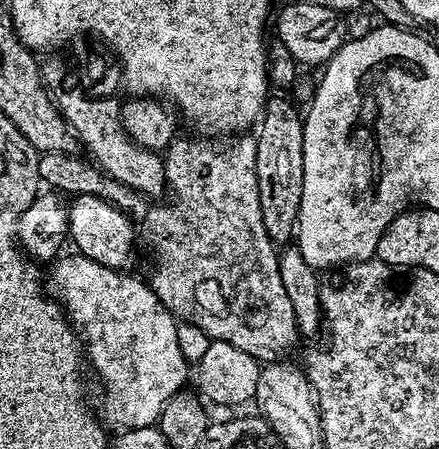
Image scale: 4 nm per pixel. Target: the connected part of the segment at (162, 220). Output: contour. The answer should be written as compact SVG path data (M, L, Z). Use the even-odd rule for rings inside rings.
M236 134L231 138L173 139L163 153L168 179L167 191L176 199L173 208L149 207L138 224L138 240L152 251L154 294L177 321L198 326L209 338L230 342L261 362L276 362L298 341L294 310L282 286L278 248L266 234L262 222L262 202L258 202L256 138Z

